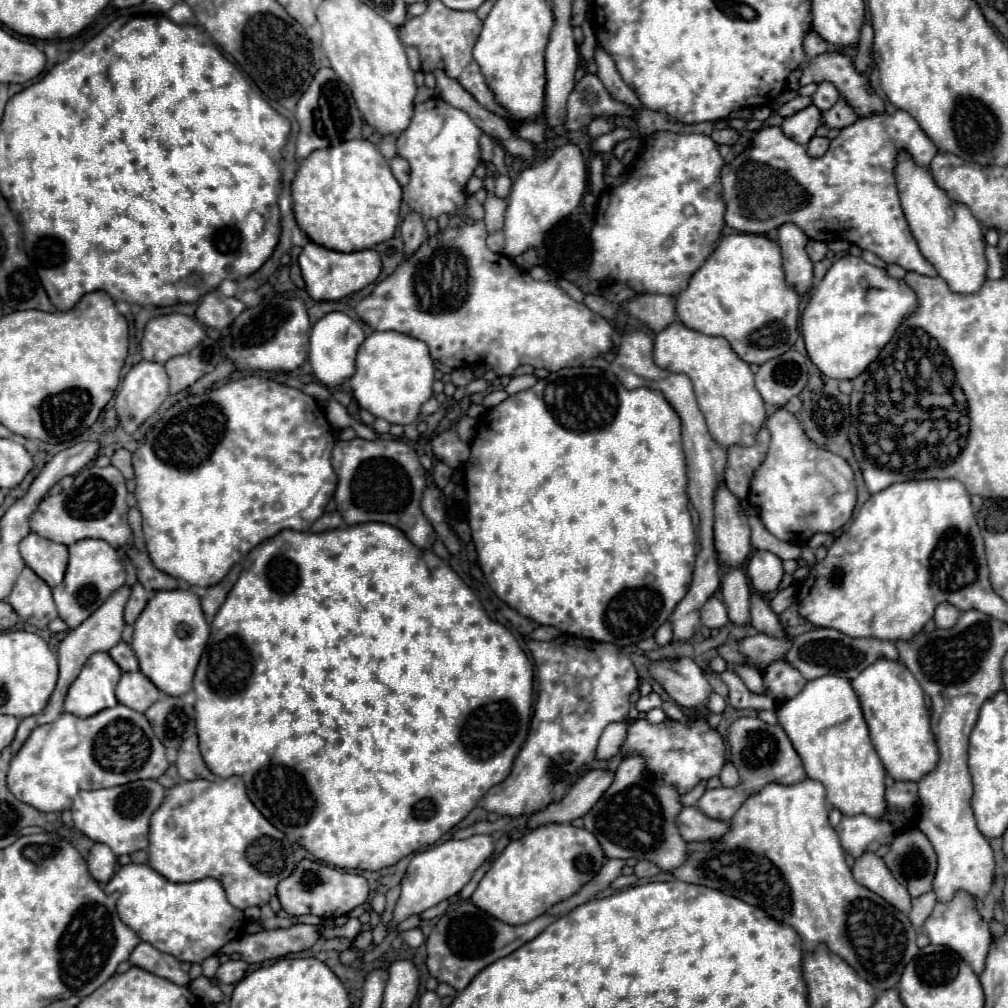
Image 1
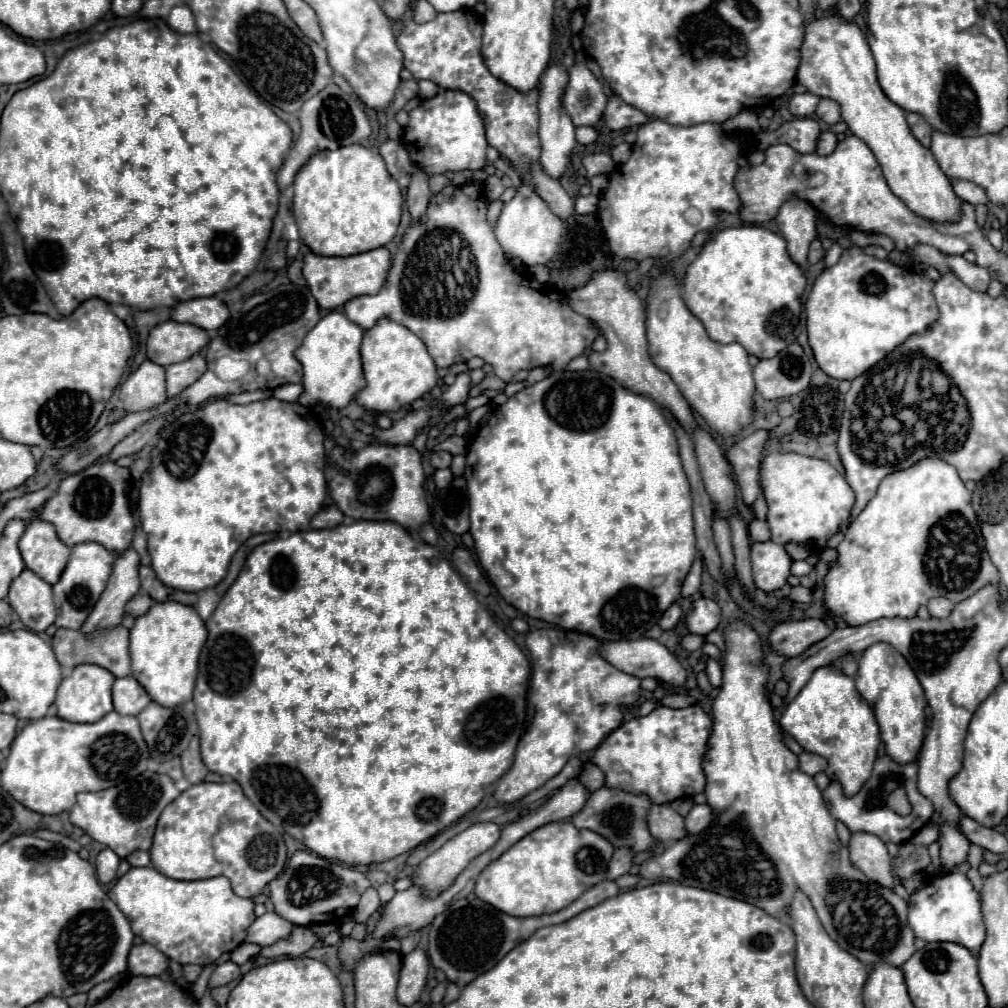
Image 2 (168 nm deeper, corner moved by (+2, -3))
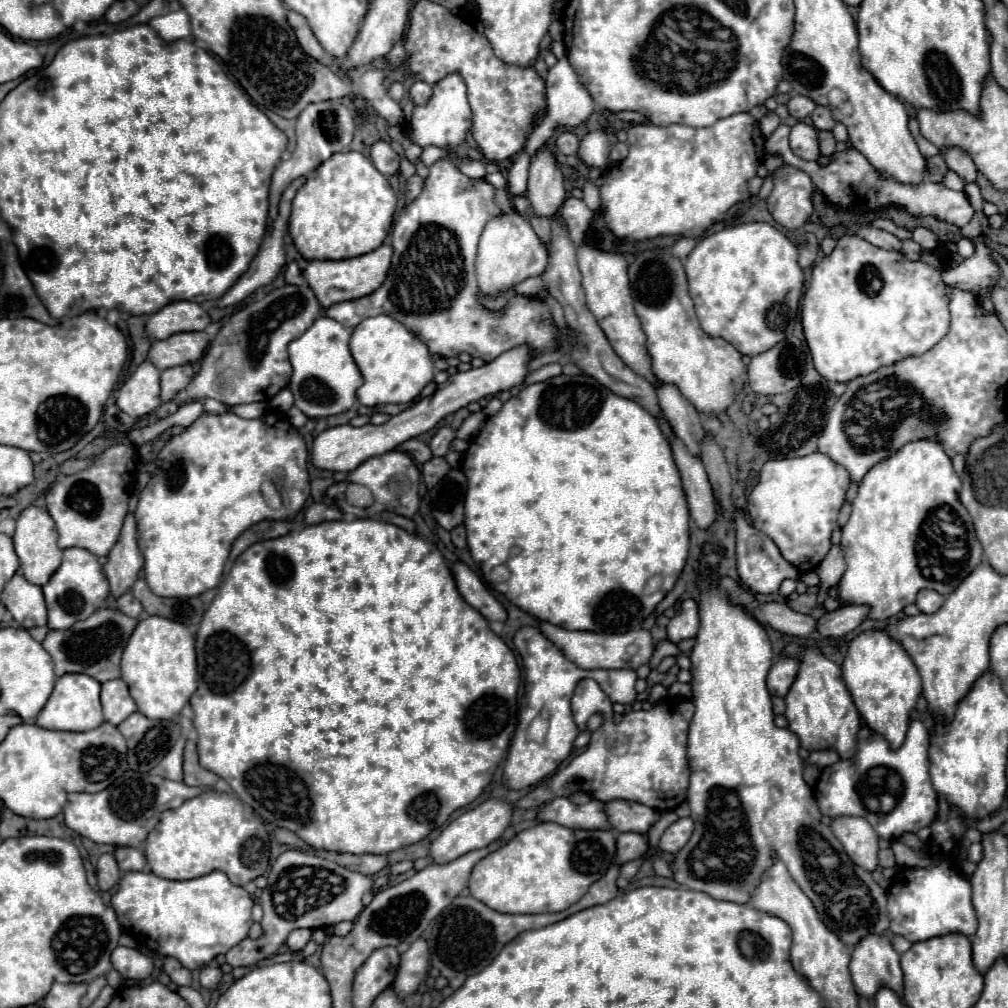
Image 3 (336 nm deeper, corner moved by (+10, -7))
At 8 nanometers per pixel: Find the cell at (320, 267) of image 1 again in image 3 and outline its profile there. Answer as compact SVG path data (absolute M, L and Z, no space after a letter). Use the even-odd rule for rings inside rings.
M382 244L380 248L356 256L356 258L346 258L346 260L312 260L304 268L304 278L308 286L314 290L318 302L322 308L330 308L332 304L344 302L344 300L354 300L362 298L366 294L372 294L380 284L384 282L388 268L390 268L390 258L392 258L392 246Z

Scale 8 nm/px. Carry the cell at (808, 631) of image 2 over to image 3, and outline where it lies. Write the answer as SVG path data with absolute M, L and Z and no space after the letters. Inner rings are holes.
M840 606L836 612L830 612L818 620L818 632L824 638L840 638L860 626L866 618L866 606Z

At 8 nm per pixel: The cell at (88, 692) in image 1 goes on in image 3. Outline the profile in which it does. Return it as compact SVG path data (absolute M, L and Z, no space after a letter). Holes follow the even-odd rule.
M64 674L56 680L54 692L48 698L46 706L36 718L36 724L48 730L70 730L70 732L86 732L98 728L104 722L102 706L100 706L100 682L86 674Z

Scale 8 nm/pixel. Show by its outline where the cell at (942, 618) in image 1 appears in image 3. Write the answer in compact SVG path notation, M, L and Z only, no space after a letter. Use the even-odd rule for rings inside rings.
M922 590L922 592L918 594L918 598L916 598L916 606L918 606L920 612L924 612L924 614L934 614L934 612L938 612L938 608L942 606L942 602L944 602L944 598L942 598L938 592L934 592L934 590Z

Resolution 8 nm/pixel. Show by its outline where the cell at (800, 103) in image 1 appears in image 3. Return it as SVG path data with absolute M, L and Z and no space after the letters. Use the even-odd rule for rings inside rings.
M792 96L790 102L788 102L788 112L796 120L804 120L814 108L816 108L816 104L810 98L806 98L806 96Z

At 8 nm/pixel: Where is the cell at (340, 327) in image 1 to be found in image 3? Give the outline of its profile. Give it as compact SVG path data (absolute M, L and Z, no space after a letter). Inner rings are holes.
M320 316L300 338L288 344L292 378L290 390L294 394L294 404L308 418L326 418L332 414L346 412L356 404L356 390L362 386L362 374L350 354L348 342L352 332L340 322Z

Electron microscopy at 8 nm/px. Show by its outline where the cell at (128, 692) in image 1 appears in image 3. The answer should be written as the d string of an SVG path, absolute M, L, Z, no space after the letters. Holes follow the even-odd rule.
M110 680L102 684L102 708L104 720L114 726L118 726L136 712L136 702L130 698L126 682Z

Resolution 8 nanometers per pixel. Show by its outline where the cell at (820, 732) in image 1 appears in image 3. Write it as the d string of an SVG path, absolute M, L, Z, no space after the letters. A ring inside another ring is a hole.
M790 644L786 650L794 650L794 656L800 658L800 672L784 698L788 730L800 738L800 746L806 750L834 750L840 758L854 758L854 738L858 738L862 722L842 680L840 666L822 656L818 648L802 650Z

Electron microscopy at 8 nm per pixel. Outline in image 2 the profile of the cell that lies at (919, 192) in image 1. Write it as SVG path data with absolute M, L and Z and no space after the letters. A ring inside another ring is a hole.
M832 8L830 12L816 12L816 18L812 22L806 24L806 34L804 34L804 42L800 48L802 60L798 66L798 74L796 80L806 86L808 92L820 96L820 98L832 98L840 104L842 108L842 120L848 124L850 132L854 136L858 136L876 156L878 164L882 166L884 178L890 186L890 190L906 202L906 206L916 212L922 218L930 218L934 222L950 222L950 220L958 220L960 218L960 204L962 200L954 194L950 180L946 178L946 174L940 170L936 158L932 156L932 152L928 148L924 148L914 134L908 128L906 122L906 110L900 108L898 104L894 104L880 88L878 80L876 80L876 64L870 52L870 46L864 38L864 32L860 30L860 26L852 20L844 20L840 16L840 12L836 8Z

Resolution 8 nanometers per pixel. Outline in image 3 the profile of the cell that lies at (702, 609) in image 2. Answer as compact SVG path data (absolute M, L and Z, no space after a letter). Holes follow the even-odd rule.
M684 600L680 604L680 612L668 624L668 640L678 644L680 640L694 638L698 634L698 626L700 626L698 604L694 600Z

